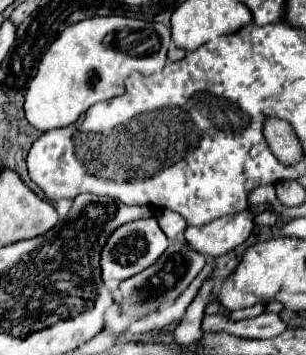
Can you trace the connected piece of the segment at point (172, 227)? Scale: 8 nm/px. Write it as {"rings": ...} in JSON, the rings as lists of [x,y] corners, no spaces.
{"rings":[[[160,210],[160,212],[156,212],[156,218],[158,218],[158,224],[160,224],[162,232],[164,232],[170,240],[178,238],[178,236],[184,232],[184,228],[186,228],[184,218],[180,218],[180,214],[176,214],[176,212],[172,212],[172,210]]]}

